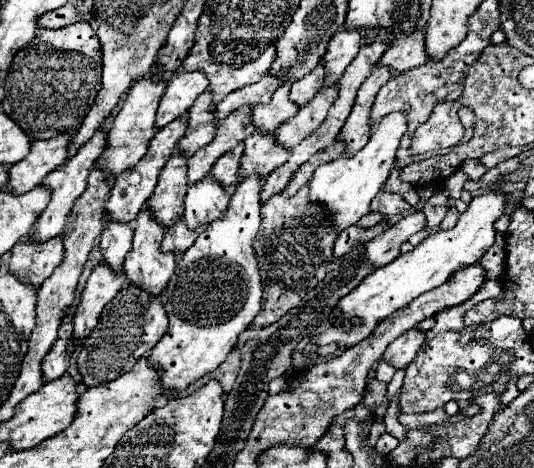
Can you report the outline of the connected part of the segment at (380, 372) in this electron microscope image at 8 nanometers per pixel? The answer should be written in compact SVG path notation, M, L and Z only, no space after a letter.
M379 360L379 366L377 366L375 374L377 374L377 380L381 380L381 382L389 382L389 380L393 378L393 374L395 374L395 368L393 368L389 362Z

